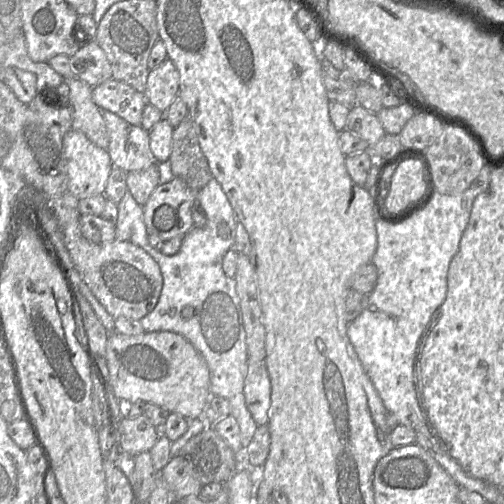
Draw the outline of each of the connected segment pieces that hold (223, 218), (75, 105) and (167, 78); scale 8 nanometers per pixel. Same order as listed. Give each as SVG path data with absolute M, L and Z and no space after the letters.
M214 177L196 193L196 201L206 214L206 225L193 227L184 236L179 251L167 256L150 245L143 206L127 189L118 204L115 240L129 241L141 247L160 267L163 288L155 308L140 320L145 332L170 331L180 334L202 355L210 372L210 392L212 396L224 397L229 401L231 414L240 428L241 443L247 447L258 425L247 408L244 396L248 372L246 332L236 281L226 276L222 267L225 254L235 247L237 216Z
M78 77L64 79L73 111L72 129L83 132L96 146L108 150L109 136L101 109L92 99L92 88Z
M167 58L150 70L147 80L148 102L165 113L179 93L180 74L172 60Z

